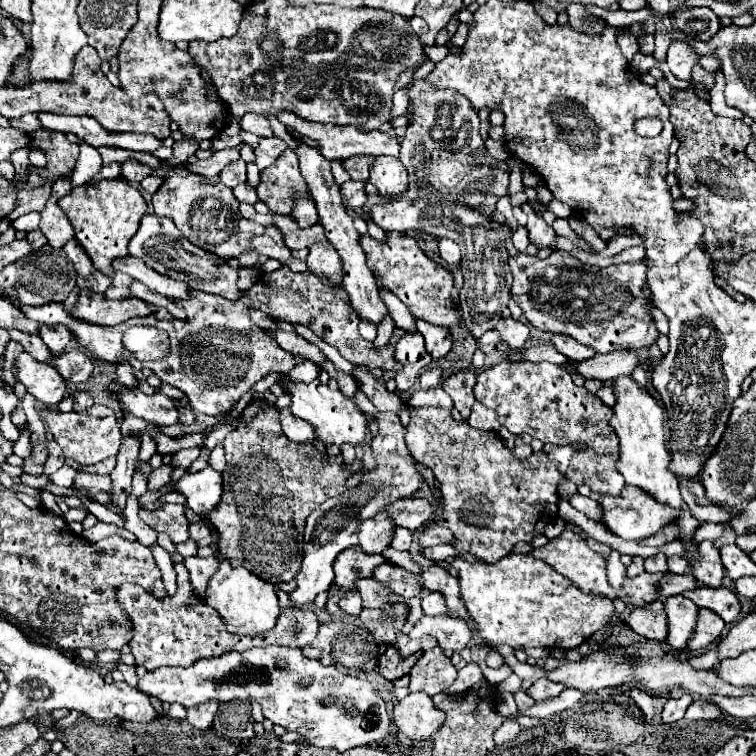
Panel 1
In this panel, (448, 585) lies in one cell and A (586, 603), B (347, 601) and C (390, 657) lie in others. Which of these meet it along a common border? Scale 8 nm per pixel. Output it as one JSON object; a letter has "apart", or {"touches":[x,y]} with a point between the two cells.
{"A":{"touches":[461,597]},"B":"apart","C":"apart"}

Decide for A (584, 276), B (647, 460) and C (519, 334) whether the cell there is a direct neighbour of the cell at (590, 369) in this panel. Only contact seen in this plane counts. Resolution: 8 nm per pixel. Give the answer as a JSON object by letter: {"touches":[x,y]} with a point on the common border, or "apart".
{"A":{"touches":[615,349]},"B":{"touches":[621,375]},"C":"apart"}

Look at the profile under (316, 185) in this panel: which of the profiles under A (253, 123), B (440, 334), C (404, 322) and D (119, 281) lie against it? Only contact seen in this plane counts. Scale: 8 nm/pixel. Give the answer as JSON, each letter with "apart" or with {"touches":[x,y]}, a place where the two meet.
{"A":"apart","B":"apart","C":{"touches":[382,301]},"D":"apart"}

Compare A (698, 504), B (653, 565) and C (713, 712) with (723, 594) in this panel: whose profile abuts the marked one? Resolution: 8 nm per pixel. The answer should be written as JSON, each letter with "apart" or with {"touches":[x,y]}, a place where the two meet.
{"A":"apart","B":"apart","C":"apart"}

